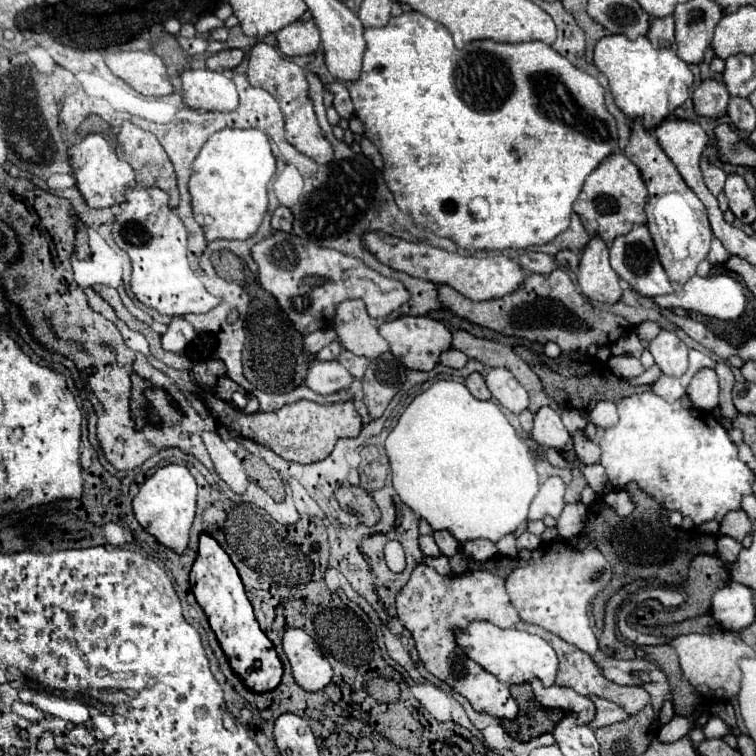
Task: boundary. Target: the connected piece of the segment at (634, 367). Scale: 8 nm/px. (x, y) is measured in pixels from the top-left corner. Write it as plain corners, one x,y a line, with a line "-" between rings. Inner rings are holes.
612,355
608,359
608,365
614,371
614,375
624,377
624,379
632,379
632,377
638,377
638,375
644,373
642,363
636,357
630,357
630,355
618,355
618,357

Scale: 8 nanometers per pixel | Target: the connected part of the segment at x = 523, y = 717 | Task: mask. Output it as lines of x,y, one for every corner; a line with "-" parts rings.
528,683
512,685
510,687
512,697
516,699
520,711
514,721
504,721
506,731
518,739
518,741
530,741
532,737
538,737
542,733
554,731
554,725
560,719
560,711
546,709
540,703
536,703
536,697

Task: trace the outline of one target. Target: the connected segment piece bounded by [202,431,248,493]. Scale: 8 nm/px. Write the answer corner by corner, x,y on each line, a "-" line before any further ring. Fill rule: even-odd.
204,431
202,433
202,441
208,447
208,453
214,461
214,467
218,471
218,475
230,485
230,489
234,493
244,493
246,485
248,485
248,477
244,471
242,461
228,449
226,441
212,431

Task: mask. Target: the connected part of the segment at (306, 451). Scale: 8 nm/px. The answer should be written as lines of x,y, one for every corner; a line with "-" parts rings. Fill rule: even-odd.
204,393
202,399
204,399
206,407
210,409
210,413
216,419
220,417
222,425
228,425
230,429
238,431
246,439
252,439
256,443
270,447
276,455
284,457
286,461
296,461
296,463
322,461
330,455
330,451
334,449
334,445
340,437
358,437
358,433
362,431
360,415
350,401
334,403
334,405
296,401
292,405
284,405
278,411
270,411
270,413
258,411
258,413
248,415
248,413
242,413
240,409
232,407
230,403
224,403
222,399
218,399
212,393

